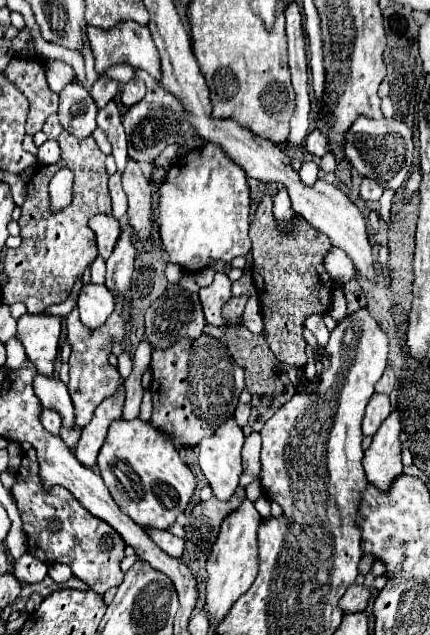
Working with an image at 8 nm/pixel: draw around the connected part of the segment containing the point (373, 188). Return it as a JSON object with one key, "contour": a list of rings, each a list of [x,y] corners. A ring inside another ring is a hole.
{"contour":[[[364,178],[362,186],[360,186],[360,196],[362,196],[362,200],[380,200],[382,188],[374,180]]]}

